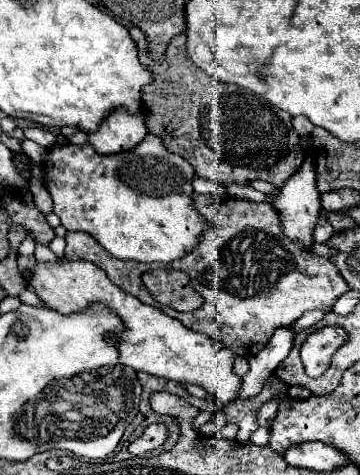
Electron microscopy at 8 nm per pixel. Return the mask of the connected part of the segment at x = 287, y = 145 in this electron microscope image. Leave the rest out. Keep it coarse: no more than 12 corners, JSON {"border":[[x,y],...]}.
{"border":[[170,41],[150,57],[144,123],[198,177],[282,185],[292,117],[220,83]]}

